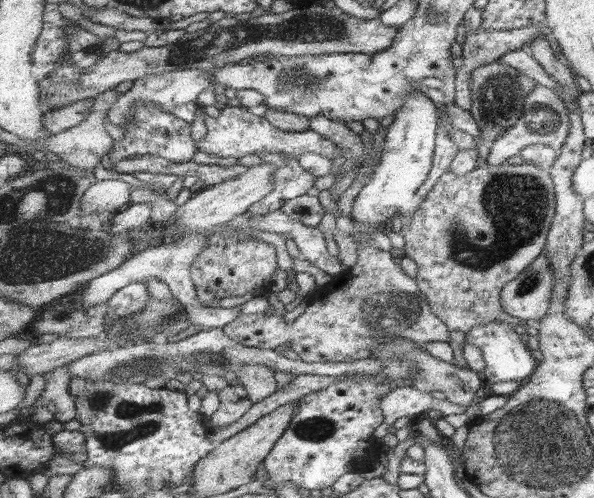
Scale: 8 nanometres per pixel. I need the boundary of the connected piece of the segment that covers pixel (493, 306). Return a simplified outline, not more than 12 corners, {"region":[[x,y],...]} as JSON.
{"region":[[447,170],[403,219],[417,283],[451,329],[529,325],[504,287],[548,244],[549,170]]}

